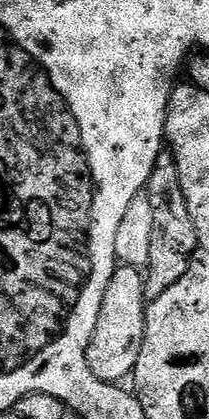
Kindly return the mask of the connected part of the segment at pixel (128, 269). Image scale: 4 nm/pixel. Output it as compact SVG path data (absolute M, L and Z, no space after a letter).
M123 264L116 269L105 292L101 316L87 349L89 366L103 382L118 384L126 374L128 377L134 371L137 364L137 356L143 343L143 329L147 323L143 280L140 267Z

